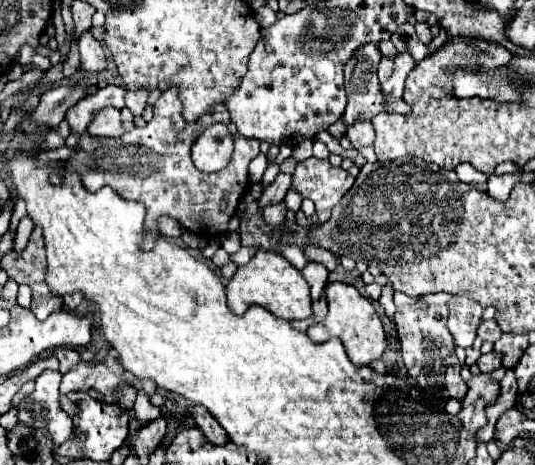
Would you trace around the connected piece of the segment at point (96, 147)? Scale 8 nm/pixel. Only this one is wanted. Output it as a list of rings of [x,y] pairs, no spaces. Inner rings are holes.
[[[168,88],[156,100],[154,118],[144,128],[134,128],[118,140],[92,138],[90,134],[84,134],[78,142],[80,148],[70,162],[78,168],[82,184],[90,192],[110,186],[122,198],[142,202],[146,206],[148,228],[158,230],[156,218],[168,214],[198,238],[218,238],[226,232],[230,218],[238,210],[242,194],[248,188],[248,164],[258,156],[260,142],[235,134],[234,158],[230,160],[230,166],[212,174],[200,172],[190,160],[190,148],[194,140],[216,120],[230,120],[222,102],[216,102],[212,110],[196,122],[186,122],[182,116],[178,88]]]

